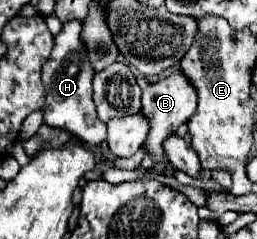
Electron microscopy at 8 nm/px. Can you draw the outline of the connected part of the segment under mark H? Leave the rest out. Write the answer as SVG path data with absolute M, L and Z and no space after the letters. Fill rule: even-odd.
M69 21L63 31L55 37L55 47L43 65L41 79L45 85L45 107L43 107L43 125L59 127L69 131L79 141L89 147L97 147L107 139L107 125L99 121L93 103L93 69L87 57L87 49L81 45L81 21Z

